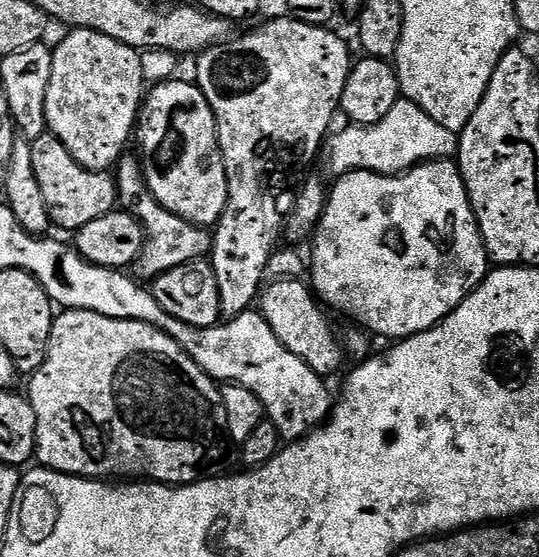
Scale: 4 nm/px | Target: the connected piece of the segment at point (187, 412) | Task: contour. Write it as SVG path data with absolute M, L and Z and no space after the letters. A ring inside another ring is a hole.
M69 308L61 311L53 319L50 330L50 342L46 350L46 358L38 370L31 373L26 389L30 406L34 410L36 419L36 455L35 463L42 468L49 468L51 472L65 472L68 476L82 476L85 478L135 478L140 482L155 482L169 486L192 484L205 475L207 468L212 468L224 456L224 451L230 448L228 427L226 426L226 410L222 406L220 388L213 380L194 363L190 357L162 330L150 326L146 322L133 320L115 320L106 318L102 314L94 314L90 310L74 310Z

